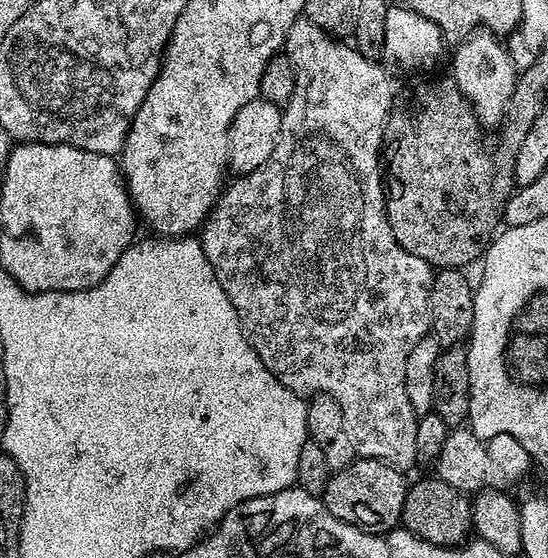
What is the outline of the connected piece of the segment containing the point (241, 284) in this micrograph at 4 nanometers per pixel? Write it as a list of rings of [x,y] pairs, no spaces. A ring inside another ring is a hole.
[[[306,16],[294,20],[290,32],[284,38],[284,46],[296,73],[296,87],[291,100],[282,110],[282,128],[278,144],[274,152],[270,152],[270,160],[266,160],[266,164],[262,164],[254,172],[237,177],[237,182],[233,186],[231,183],[221,193],[220,199],[208,214],[208,219],[198,231],[198,241],[206,252],[206,260],[210,260],[214,268],[214,276],[218,276],[218,284],[222,284],[222,292],[230,296],[238,312],[238,320],[246,340],[254,348],[254,352],[258,352],[265,368],[282,385],[298,395],[333,398],[342,408],[345,420],[354,431],[356,453],[359,457],[377,458],[380,462],[388,462],[397,468],[415,467],[417,460],[414,439],[418,436],[418,416],[414,408],[410,408],[410,396],[406,396],[404,373],[406,356],[410,356],[418,340],[429,337],[432,329],[430,288],[434,268],[426,260],[406,252],[406,248],[402,248],[402,244],[394,240],[394,232],[388,223],[388,213],[384,211],[386,182],[382,177],[382,147],[384,125],[388,123],[388,113],[394,105],[393,75],[385,70],[379,61],[364,58],[356,50],[355,45],[333,38]]]

